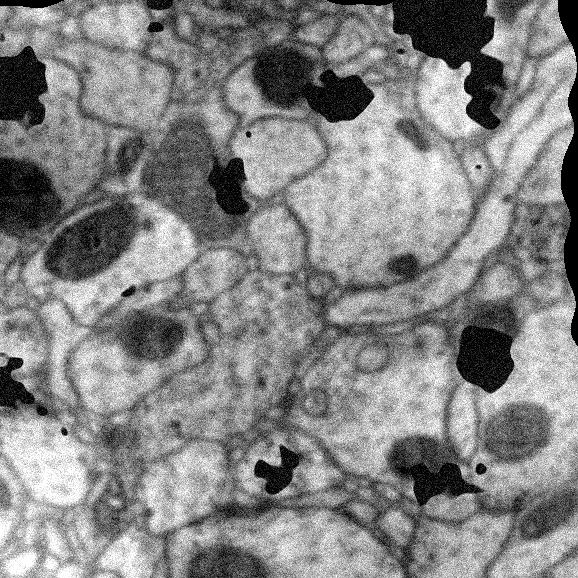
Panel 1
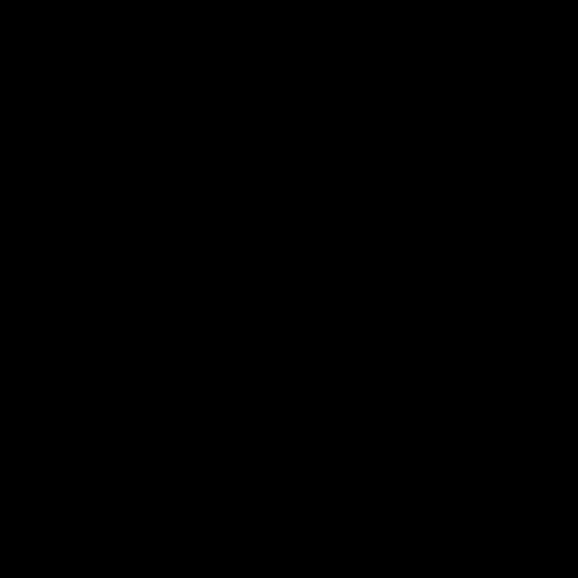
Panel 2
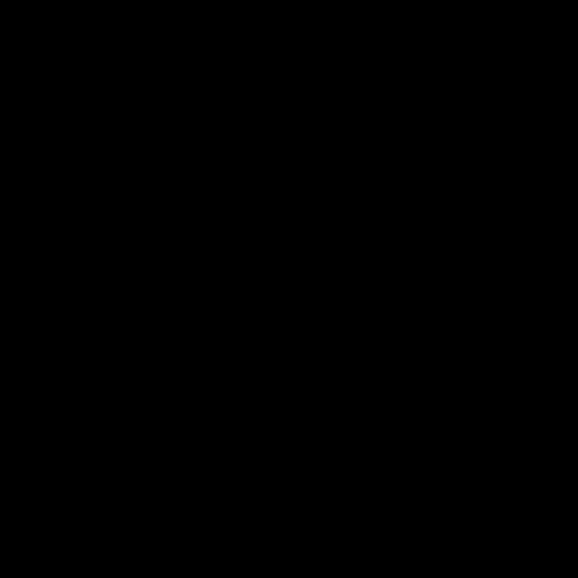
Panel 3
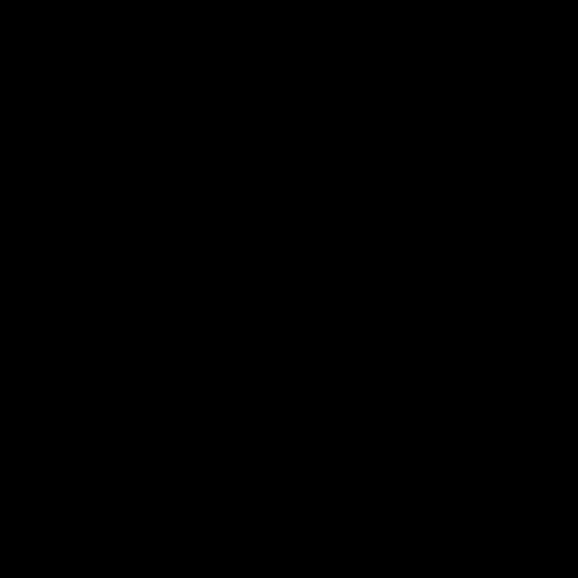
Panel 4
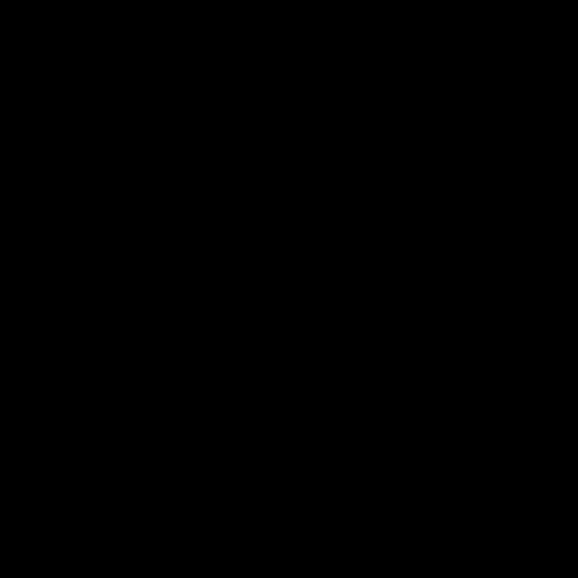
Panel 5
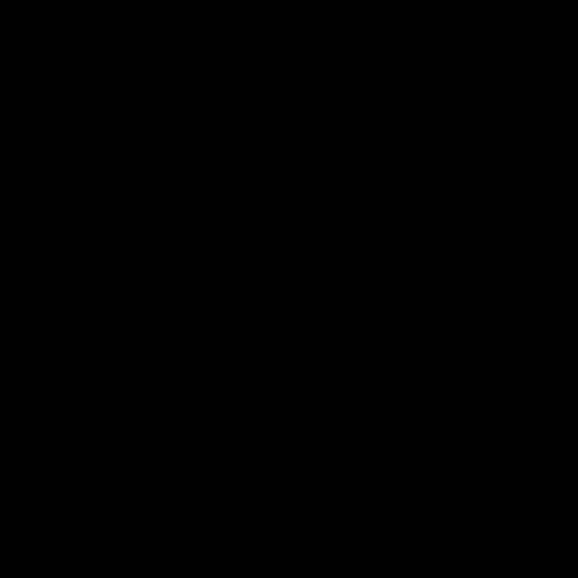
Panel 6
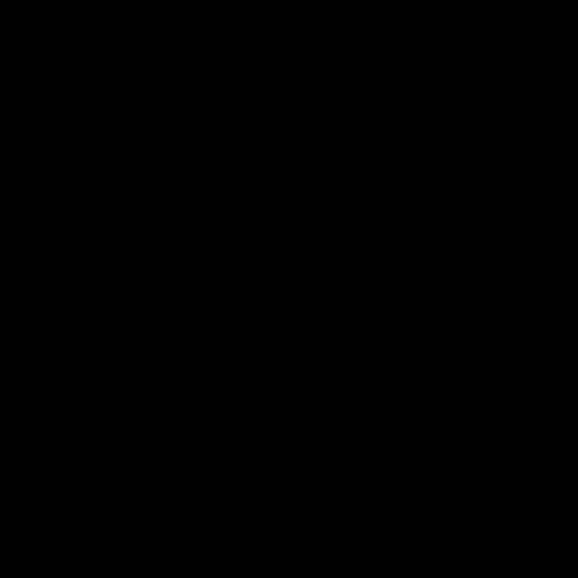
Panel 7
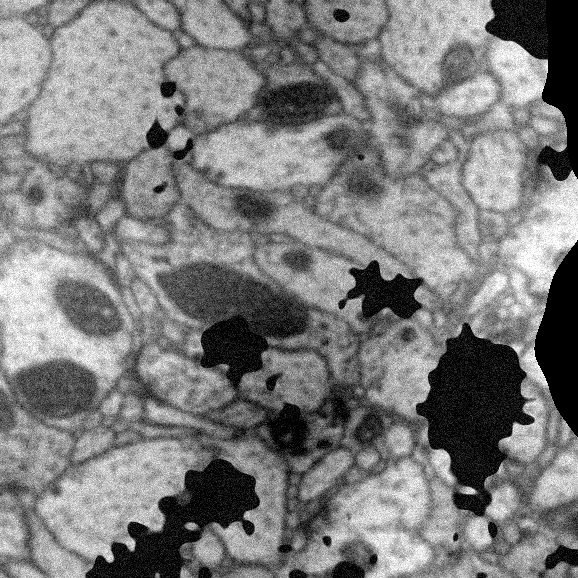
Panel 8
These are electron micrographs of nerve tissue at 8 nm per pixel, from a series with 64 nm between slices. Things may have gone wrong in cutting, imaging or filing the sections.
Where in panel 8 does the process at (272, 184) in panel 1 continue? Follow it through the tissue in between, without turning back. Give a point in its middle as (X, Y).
(221, 86)

